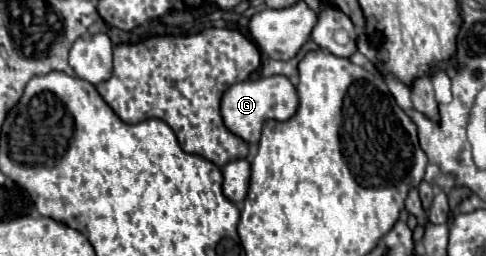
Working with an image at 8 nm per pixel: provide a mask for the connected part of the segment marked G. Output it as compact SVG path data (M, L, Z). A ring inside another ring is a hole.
M285 75L259 77L235 83L225 91L221 99L221 117L225 121L225 127L243 141L247 141L249 145L257 145L261 135L261 125L269 117L287 121L289 117L293 117L293 113L297 113L297 89Z

